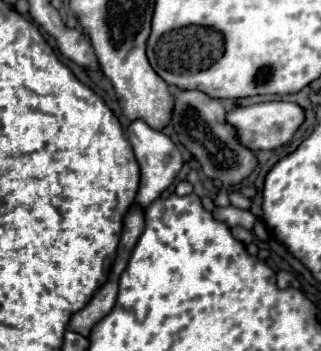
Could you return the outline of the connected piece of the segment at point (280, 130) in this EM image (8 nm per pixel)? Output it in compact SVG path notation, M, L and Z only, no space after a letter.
M270 101L254 106L238 106L226 114L226 122L236 130L236 138L250 150L274 150L284 146L296 128L304 122L304 110L298 104L285 101Z

